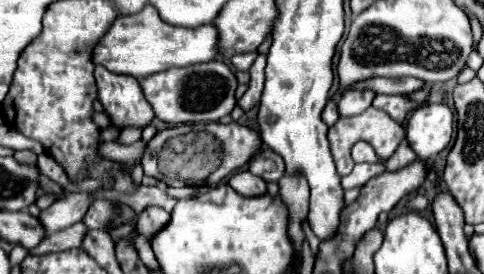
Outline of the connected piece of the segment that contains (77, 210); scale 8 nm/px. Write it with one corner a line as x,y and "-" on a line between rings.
68,193
68,197
54,201
48,209
40,211
38,219
46,233
56,233
78,223
92,201
94,199
88,193

